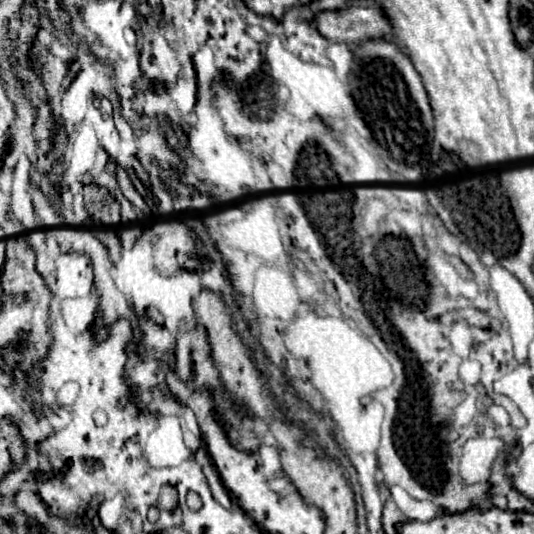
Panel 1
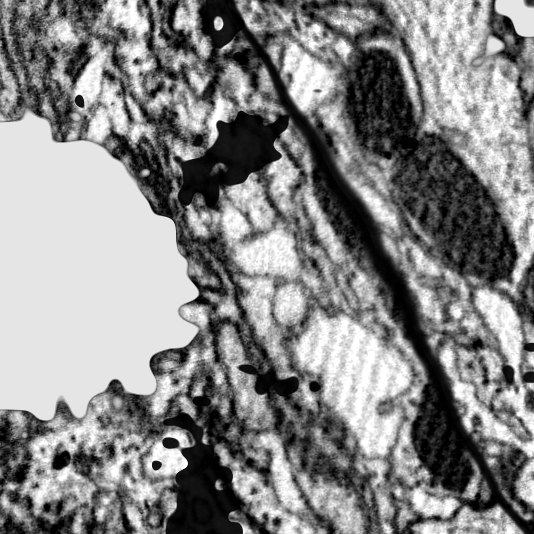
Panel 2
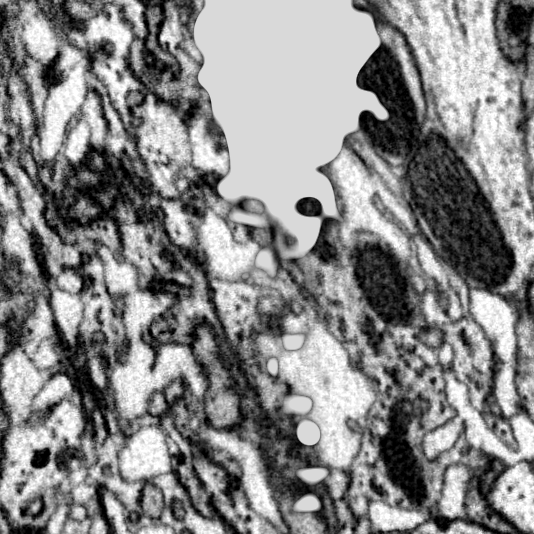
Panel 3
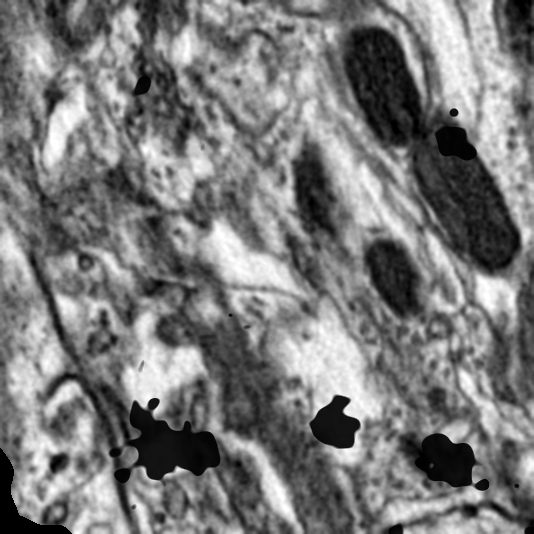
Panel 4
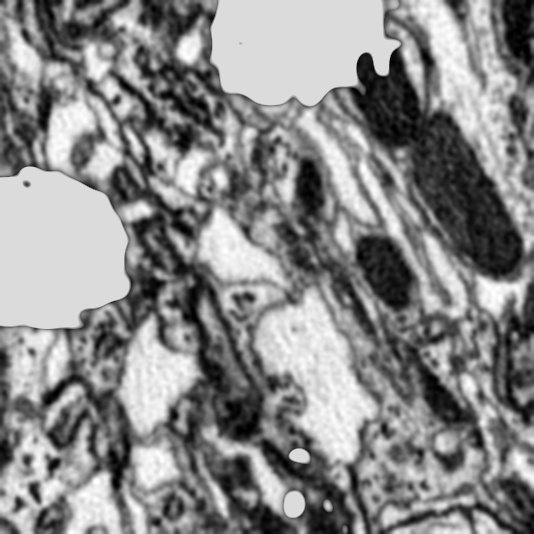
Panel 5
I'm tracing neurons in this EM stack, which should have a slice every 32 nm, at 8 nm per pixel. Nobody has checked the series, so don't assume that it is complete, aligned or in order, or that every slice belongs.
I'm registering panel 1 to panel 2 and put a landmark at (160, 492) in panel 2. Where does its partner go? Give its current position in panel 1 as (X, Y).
(158, 485)

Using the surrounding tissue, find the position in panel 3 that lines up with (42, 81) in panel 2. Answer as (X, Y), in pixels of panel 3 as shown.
(23, 81)

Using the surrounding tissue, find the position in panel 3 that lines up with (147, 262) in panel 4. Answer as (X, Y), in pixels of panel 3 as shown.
(142, 256)

